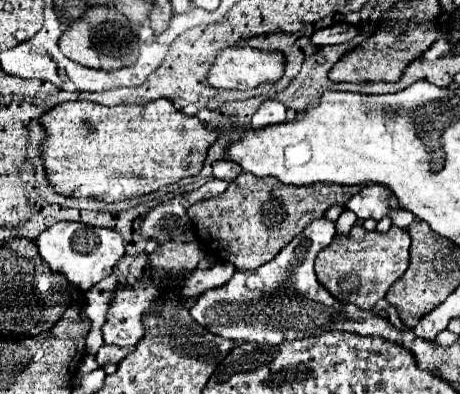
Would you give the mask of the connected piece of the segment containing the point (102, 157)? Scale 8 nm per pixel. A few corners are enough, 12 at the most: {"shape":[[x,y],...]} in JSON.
{"shape":[[167,99],[69,101],[37,121],[51,189],[107,203],[203,169]]}

